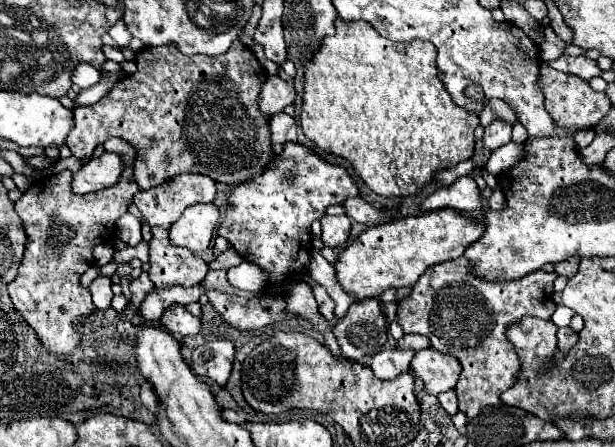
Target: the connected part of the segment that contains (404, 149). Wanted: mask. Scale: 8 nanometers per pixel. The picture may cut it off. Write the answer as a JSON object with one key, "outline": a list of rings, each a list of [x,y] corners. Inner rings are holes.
{"outline":[[[340,16],[334,22],[336,34],[326,36],[312,56],[308,64],[304,66],[304,96],[302,96],[302,112],[300,112],[300,126],[308,140],[312,140],[320,150],[336,154],[346,158],[358,172],[358,176],[368,184],[368,188],[382,196],[414,196],[418,190],[422,190],[424,184],[430,182],[434,170],[456,166],[462,160],[468,160],[474,154],[474,128],[478,126],[478,116],[474,112],[466,112],[460,106],[454,104],[452,96],[446,92],[442,80],[438,78],[436,70],[436,48],[430,42],[414,40],[414,42],[392,42],[388,38],[382,38],[372,24],[368,22],[346,22]]]}

